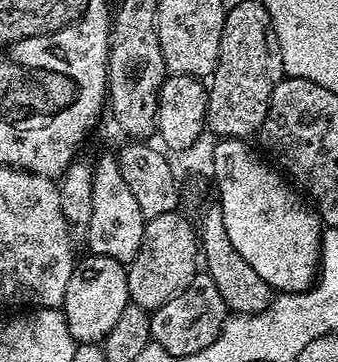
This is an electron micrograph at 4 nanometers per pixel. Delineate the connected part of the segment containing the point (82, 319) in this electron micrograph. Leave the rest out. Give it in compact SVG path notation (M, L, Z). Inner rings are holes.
M88 255L76 262L71 279L67 283L67 295L63 312L67 327L78 343L101 343L119 323L119 315L129 306L128 268L110 257Z

